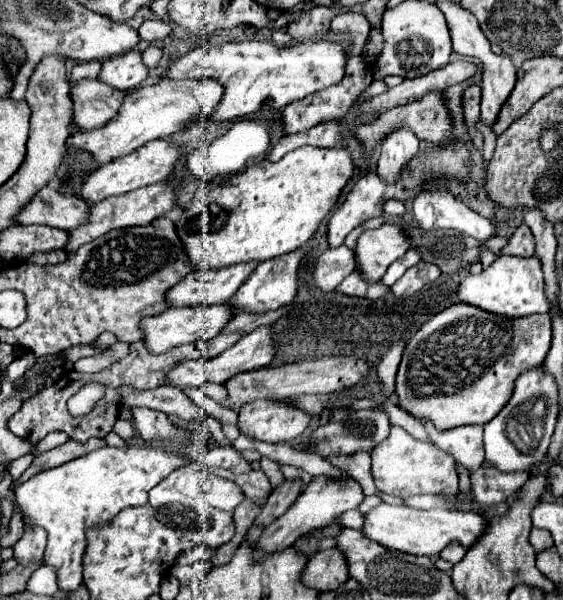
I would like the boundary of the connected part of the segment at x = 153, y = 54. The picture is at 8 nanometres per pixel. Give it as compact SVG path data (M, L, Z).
M150 46L145 52L142 53L143 63L150 69L158 66L158 62L162 56L162 50L152 48Z

